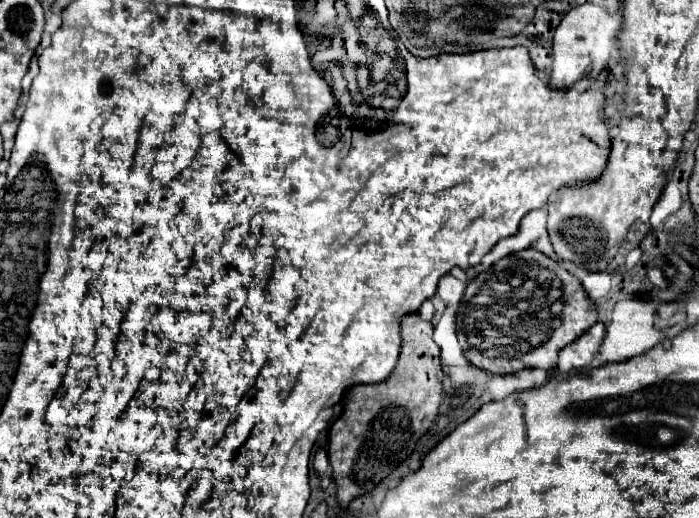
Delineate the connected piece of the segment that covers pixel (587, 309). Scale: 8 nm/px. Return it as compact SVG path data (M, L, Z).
M526 248L502 258L498 264L468 282L458 308L456 330L458 340L462 340L464 354L472 364L494 374L510 374L524 368L542 368L546 372L554 370L558 352L580 338L592 324L596 324L596 308L588 300L582 284L566 272L560 262L550 260L534 248Z

